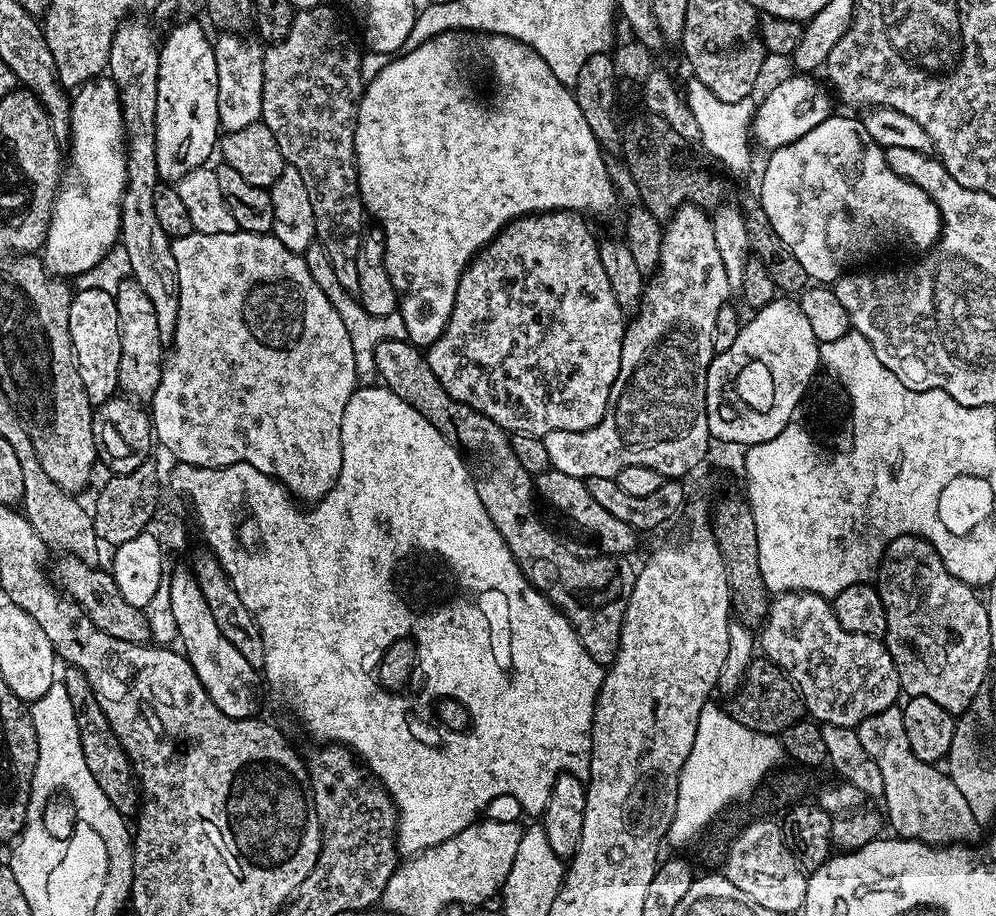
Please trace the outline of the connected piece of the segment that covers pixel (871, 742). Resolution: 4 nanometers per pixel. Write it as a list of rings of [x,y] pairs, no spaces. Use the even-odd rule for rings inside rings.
[[[893,706],[878,714],[870,714],[870,718],[856,725],[855,729],[858,742],[862,742],[862,750],[866,750],[874,766],[882,770],[882,803],[888,811],[886,820],[892,823],[896,831],[893,833],[899,839],[937,846],[975,841],[972,839],[976,836],[978,818],[974,810],[970,810],[958,786],[954,786],[947,771],[940,769],[939,772],[936,764],[922,762],[910,750],[910,742],[906,742],[903,707]]]

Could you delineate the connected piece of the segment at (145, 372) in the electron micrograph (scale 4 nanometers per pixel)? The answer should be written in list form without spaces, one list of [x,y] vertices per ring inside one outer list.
[[[131,278],[122,281],[118,286],[115,298],[122,342],[122,354],[118,358],[119,391],[133,401],[148,402],[151,401],[154,390],[158,390],[166,355],[166,340],[158,330],[154,302],[150,302],[146,290],[142,290],[142,286],[138,286],[138,282]]]

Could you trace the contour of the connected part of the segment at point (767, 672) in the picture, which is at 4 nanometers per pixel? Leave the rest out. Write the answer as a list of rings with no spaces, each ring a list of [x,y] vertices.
[[[753,658],[737,692],[727,697],[726,710],[734,722],[742,722],[746,730],[758,730],[767,736],[784,732],[786,726],[805,715],[804,702],[792,679],[767,658]]]

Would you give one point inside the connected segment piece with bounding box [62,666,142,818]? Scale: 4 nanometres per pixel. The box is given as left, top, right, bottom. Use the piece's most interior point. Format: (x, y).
(112, 770)

